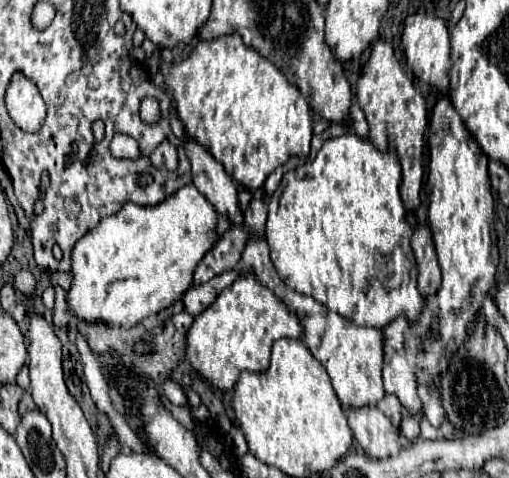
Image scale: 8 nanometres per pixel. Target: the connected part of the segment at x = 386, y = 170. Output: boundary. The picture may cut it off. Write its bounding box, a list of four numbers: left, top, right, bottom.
[265,133,425,329]

